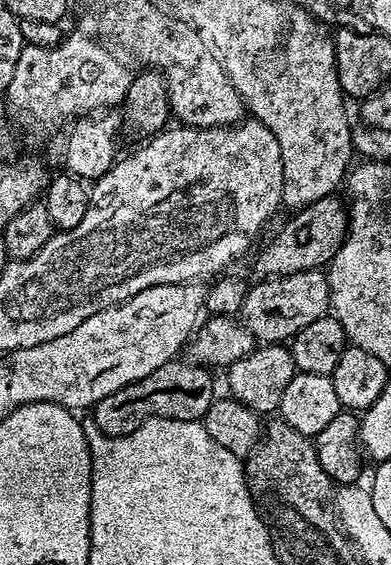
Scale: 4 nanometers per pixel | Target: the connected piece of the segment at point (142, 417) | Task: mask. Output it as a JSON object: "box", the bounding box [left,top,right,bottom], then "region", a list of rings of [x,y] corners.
{"box":[93,361,217,437],"region":[[[170,361],[165,367],[157,367],[153,375],[145,375],[145,379],[137,379],[137,383],[121,387],[121,391],[105,395],[105,399],[101,399],[93,407],[93,419],[101,432],[107,437],[124,437],[154,417],[202,421],[205,411],[209,411],[211,404],[217,400],[215,381],[211,378],[212,370],[184,361]]]}

